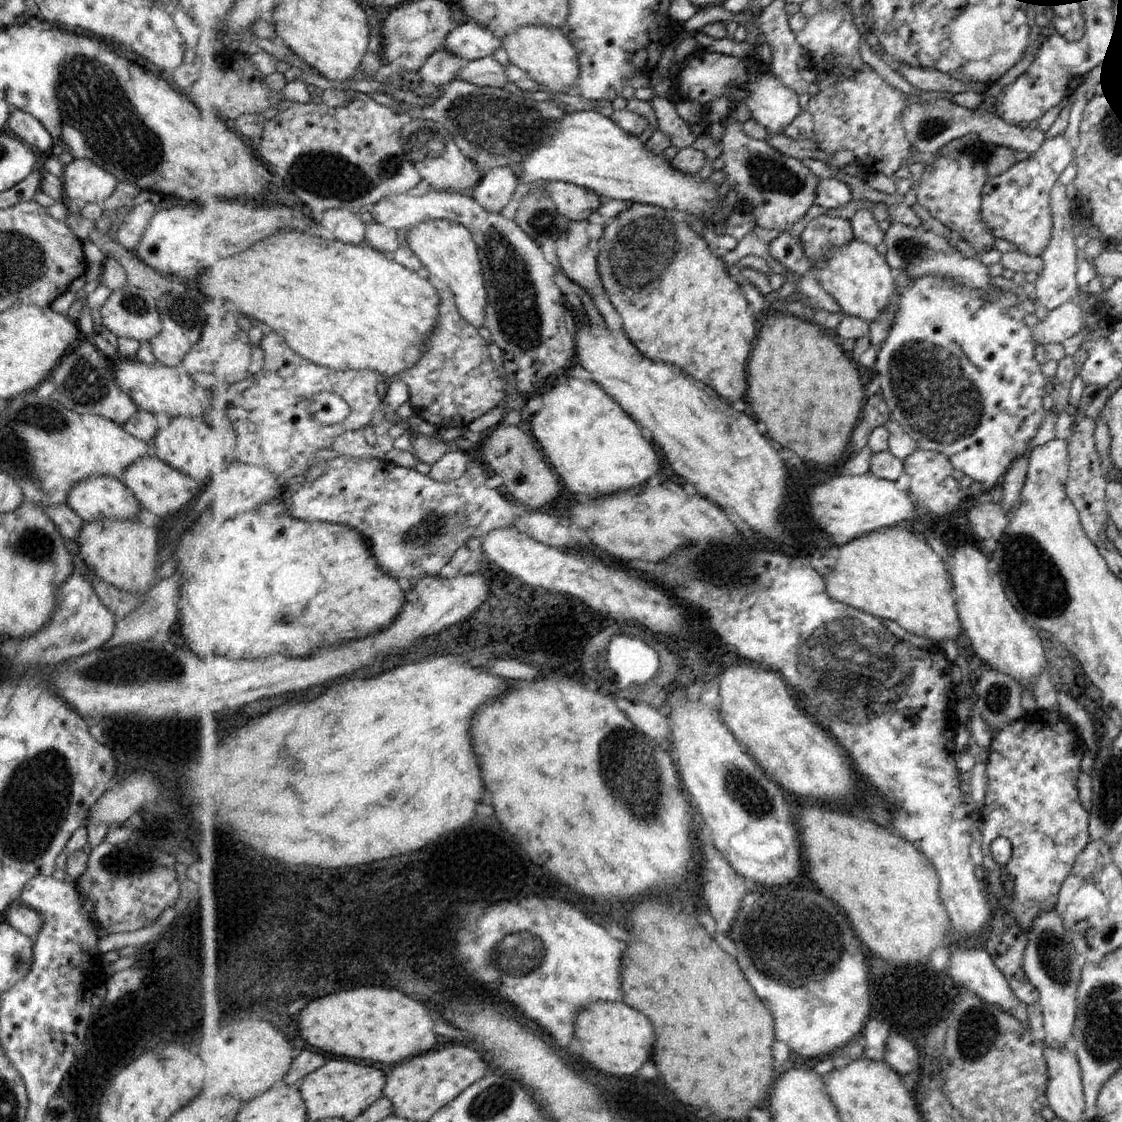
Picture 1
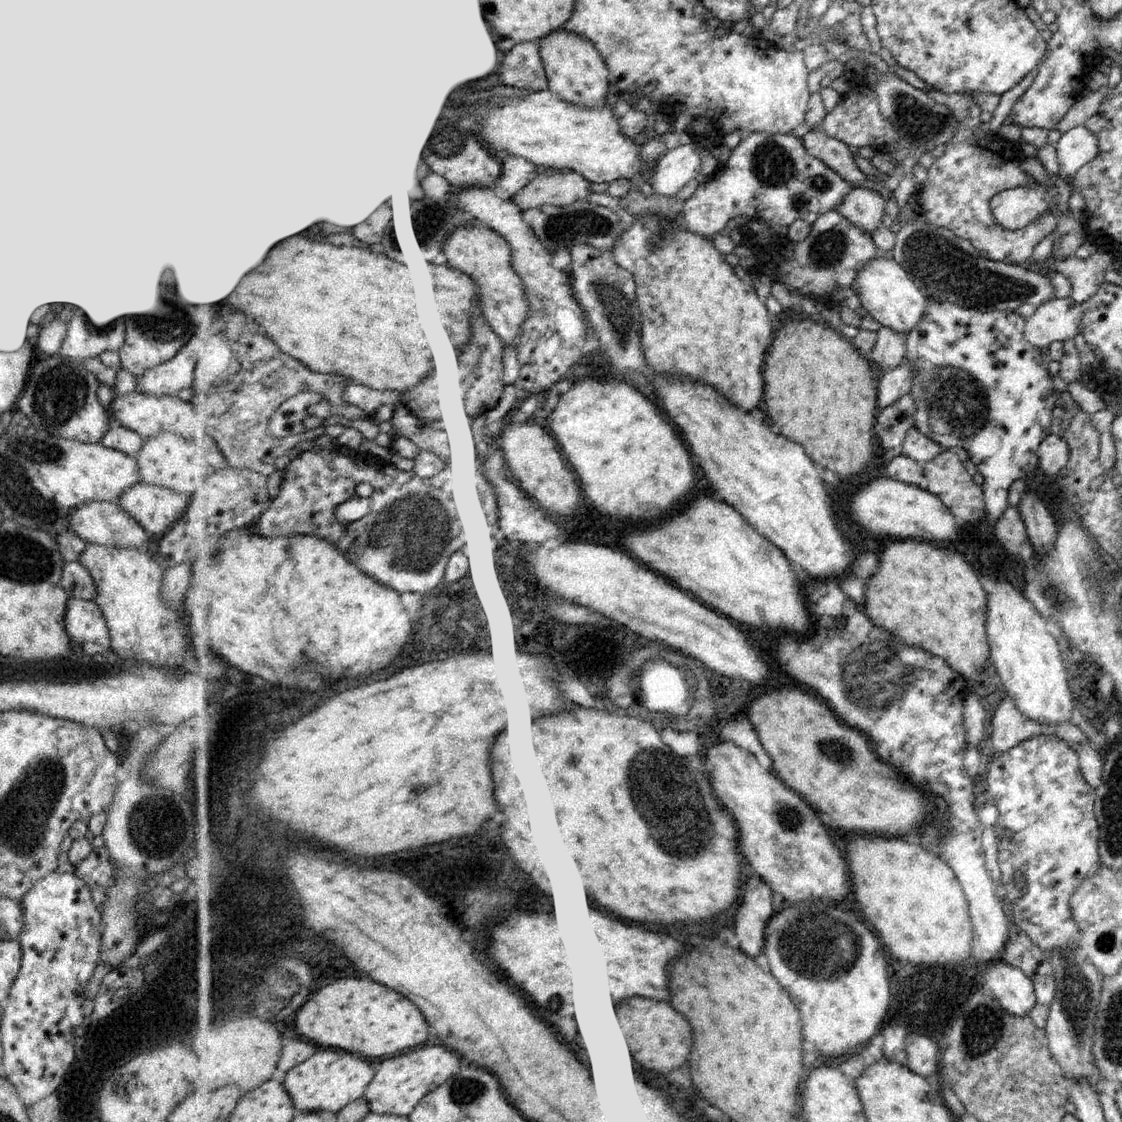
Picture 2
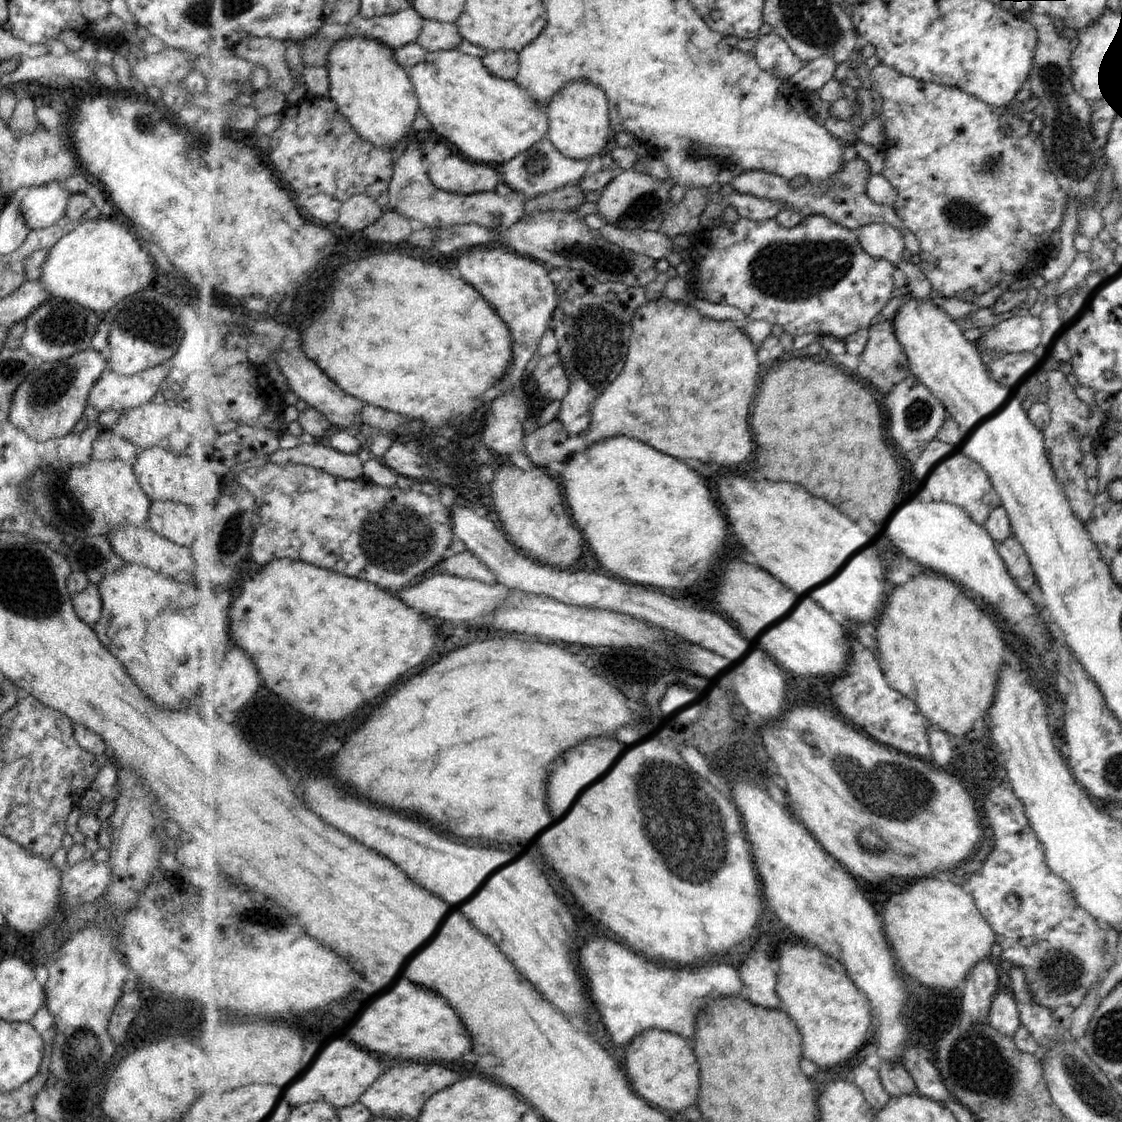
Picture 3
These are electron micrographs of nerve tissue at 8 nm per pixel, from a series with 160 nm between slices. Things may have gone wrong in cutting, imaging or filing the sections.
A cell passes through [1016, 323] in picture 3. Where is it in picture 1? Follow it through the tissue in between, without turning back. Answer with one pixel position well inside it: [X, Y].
[1066, 321]

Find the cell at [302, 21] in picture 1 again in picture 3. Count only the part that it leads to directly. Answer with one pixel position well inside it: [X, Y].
[369, 83]

